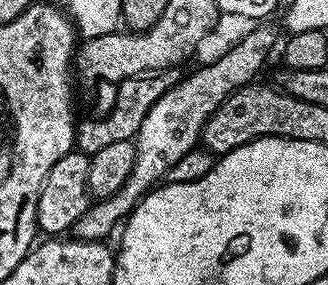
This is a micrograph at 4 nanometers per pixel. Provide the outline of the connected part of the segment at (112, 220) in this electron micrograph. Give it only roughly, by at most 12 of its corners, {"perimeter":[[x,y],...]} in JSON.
{"perimeter":[[252,27],[220,60],[164,87],[133,137],[125,186],[95,200],[74,239],[106,241],[205,122],[258,77],[274,30]]}

